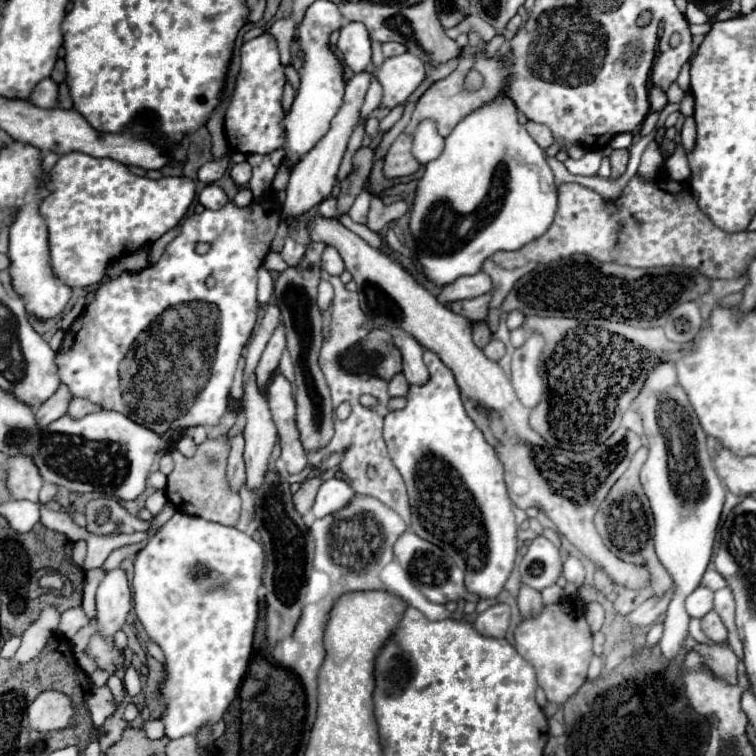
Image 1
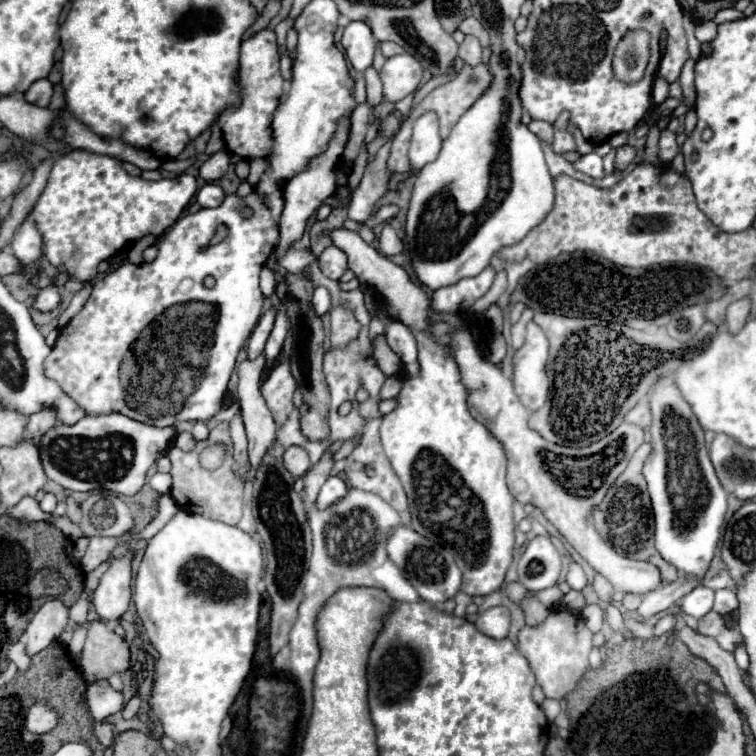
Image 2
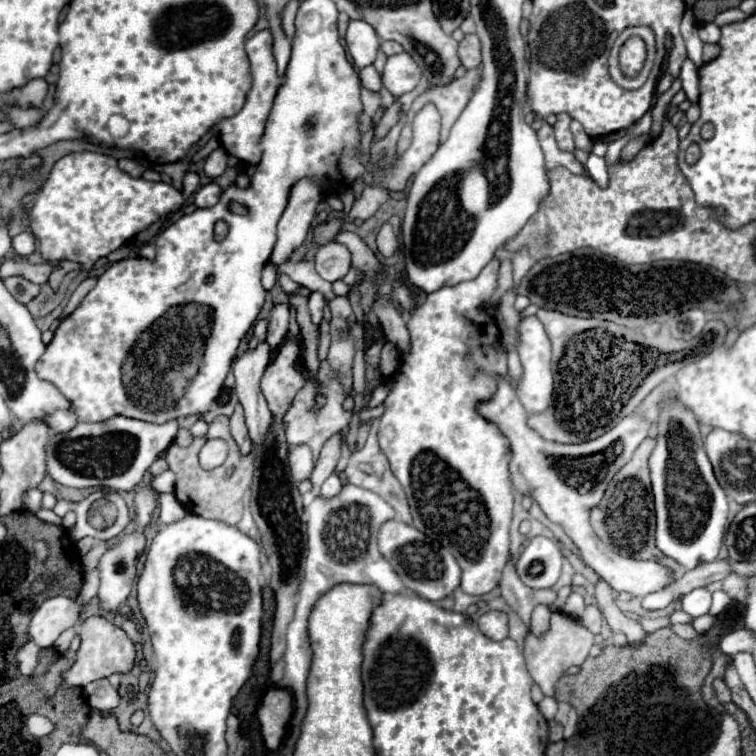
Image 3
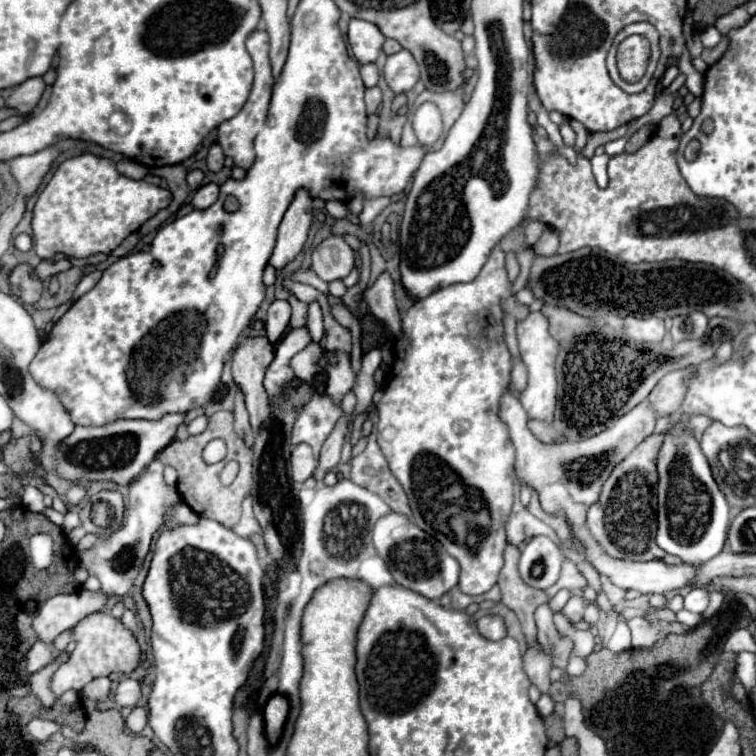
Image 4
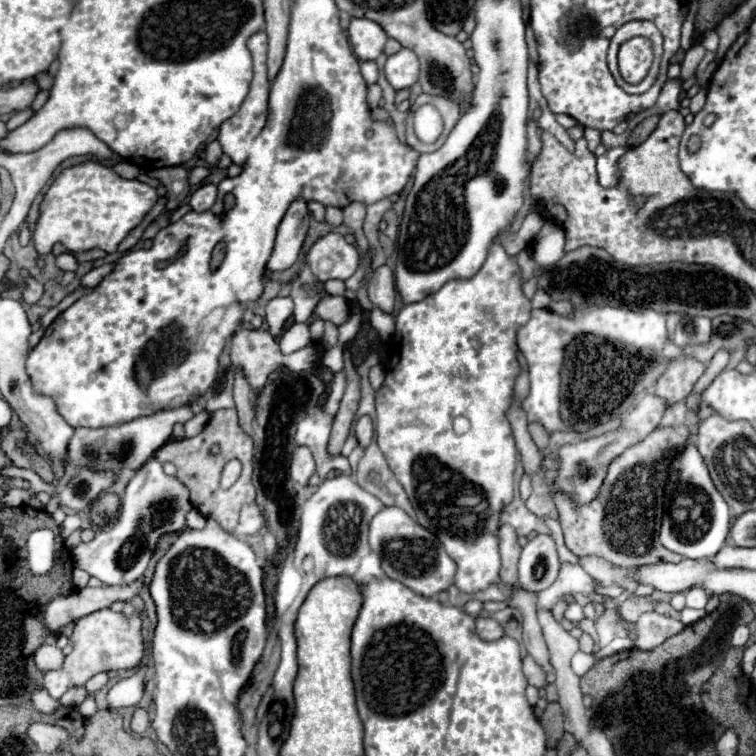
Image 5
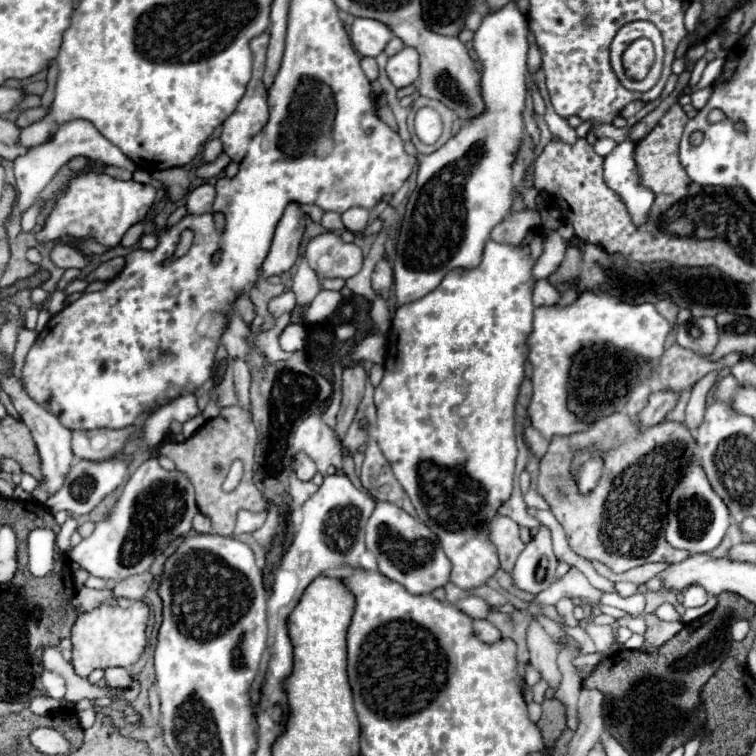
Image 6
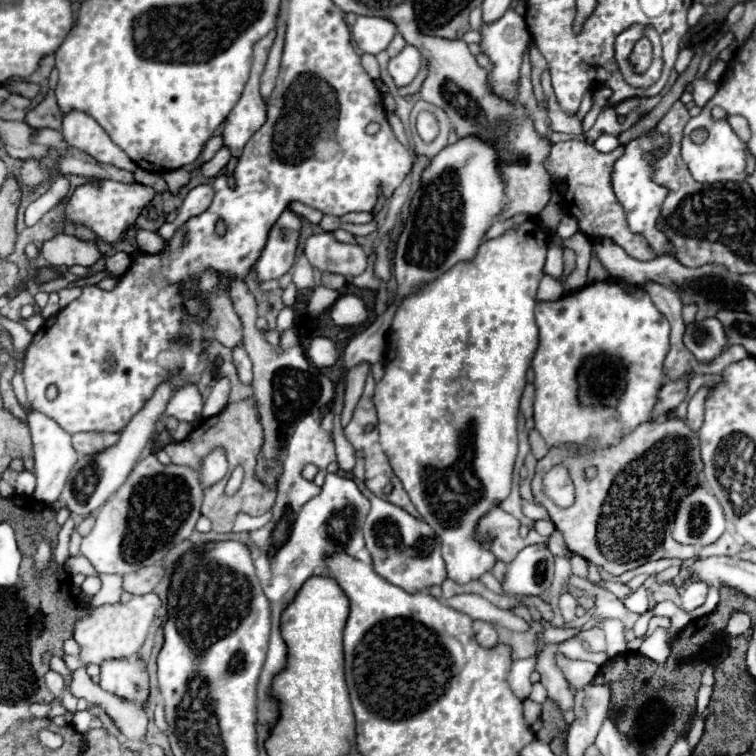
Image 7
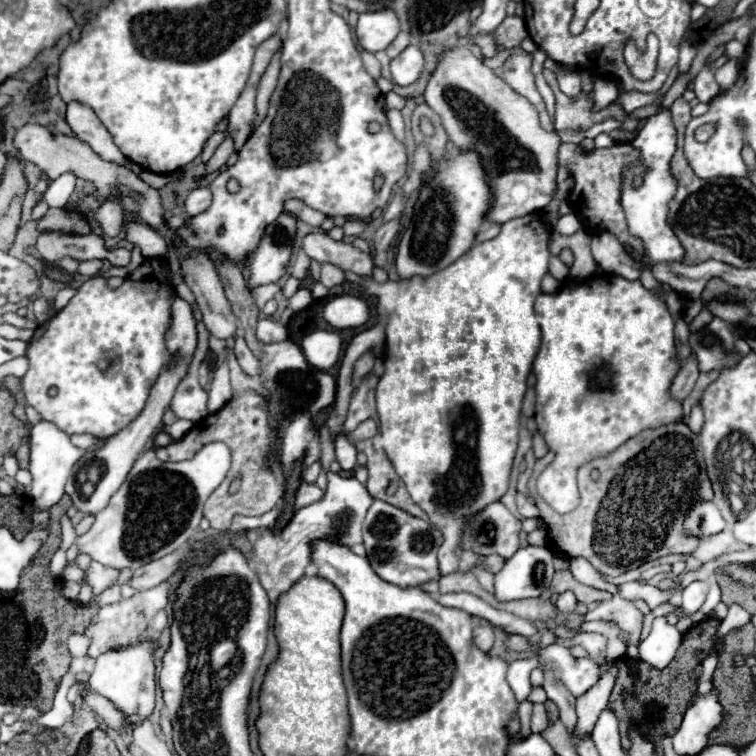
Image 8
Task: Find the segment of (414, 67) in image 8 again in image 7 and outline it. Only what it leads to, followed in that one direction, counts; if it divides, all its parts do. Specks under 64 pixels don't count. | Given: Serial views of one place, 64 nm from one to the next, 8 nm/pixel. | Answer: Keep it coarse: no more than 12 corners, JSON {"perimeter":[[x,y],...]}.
{"perimeter":[[416,46],[390,58],[394,84],[408,86],[422,66]]}

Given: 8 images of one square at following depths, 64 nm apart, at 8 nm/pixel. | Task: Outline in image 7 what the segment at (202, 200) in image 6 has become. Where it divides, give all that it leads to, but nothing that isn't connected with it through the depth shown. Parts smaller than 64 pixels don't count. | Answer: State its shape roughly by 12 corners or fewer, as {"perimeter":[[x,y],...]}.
{"perimeter":[[196,186],[178,208],[174,230],[212,204],[212,186]]}

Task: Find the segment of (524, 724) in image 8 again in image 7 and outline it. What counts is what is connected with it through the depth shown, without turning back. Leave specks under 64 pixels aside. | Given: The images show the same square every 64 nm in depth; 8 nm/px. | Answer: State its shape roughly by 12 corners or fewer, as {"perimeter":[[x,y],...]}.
{"perimeter":[[524,700],[524,720],[532,724],[538,718],[540,704]]}

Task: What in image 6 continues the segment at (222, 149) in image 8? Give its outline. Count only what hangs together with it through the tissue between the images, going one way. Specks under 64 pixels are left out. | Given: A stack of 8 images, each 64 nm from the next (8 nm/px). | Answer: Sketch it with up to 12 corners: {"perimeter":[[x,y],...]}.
{"perimeter":[[222,152],[214,162],[196,170],[198,178],[212,178],[228,166],[230,156]]}

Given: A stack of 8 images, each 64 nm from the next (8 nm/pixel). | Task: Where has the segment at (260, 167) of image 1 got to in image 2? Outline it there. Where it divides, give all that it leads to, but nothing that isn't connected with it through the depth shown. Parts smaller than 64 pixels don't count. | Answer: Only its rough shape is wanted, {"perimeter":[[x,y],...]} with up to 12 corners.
{"perimeter":[[266,158],[250,160],[248,184],[256,186],[264,168],[268,168]]}

